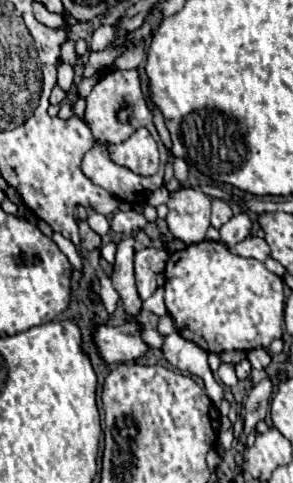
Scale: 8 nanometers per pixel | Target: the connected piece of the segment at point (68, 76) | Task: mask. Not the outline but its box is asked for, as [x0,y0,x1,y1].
[57,62,74,93]

